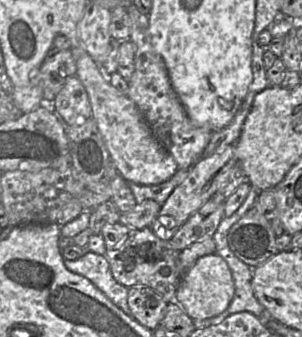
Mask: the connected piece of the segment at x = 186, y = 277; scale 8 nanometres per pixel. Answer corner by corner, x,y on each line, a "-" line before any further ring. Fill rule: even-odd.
217,254
200,257
182,276
175,301
191,319
204,320
224,312
234,297
235,287
230,268

